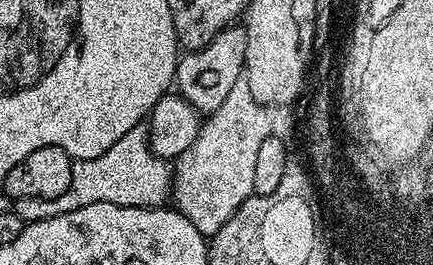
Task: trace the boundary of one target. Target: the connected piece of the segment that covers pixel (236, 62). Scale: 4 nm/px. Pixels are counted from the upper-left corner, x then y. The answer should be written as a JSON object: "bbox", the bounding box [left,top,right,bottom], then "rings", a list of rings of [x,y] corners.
{"bbox":[174,24,246,116],"rings":[[[242,24],[225,26],[204,48],[183,53],[174,70],[177,93],[198,109],[199,115],[209,116],[238,82],[243,81],[246,68],[246,28]]]}

